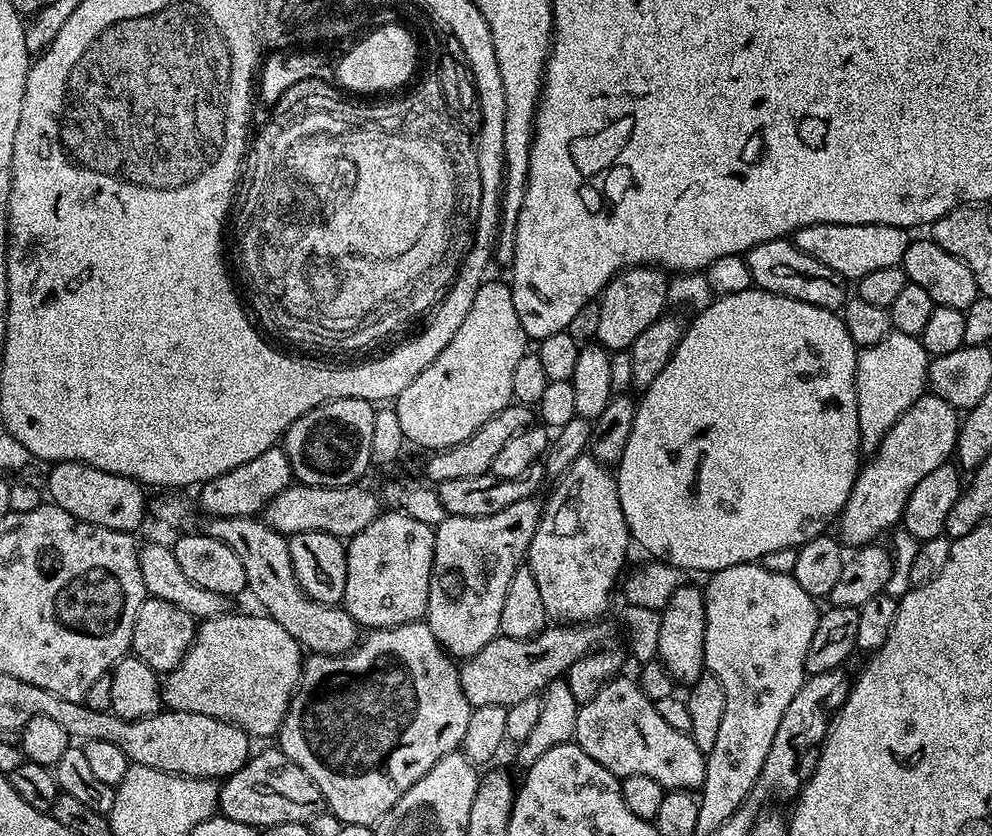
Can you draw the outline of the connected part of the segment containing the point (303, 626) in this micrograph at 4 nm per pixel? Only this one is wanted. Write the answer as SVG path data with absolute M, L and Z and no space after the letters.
M218 516L207 521L207 535L226 542L238 554L242 567L246 569L247 591L261 604L263 611L290 638L299 642L301 649L317 656L342 656L351 652L362 632L355 620L348 617L343 606L323 604L312 600L300 589L290 562L288 537L275 532L263 519L256 516Z

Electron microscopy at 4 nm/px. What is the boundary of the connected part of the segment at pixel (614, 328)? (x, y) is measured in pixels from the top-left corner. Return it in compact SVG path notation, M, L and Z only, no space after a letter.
M655 266L625 268L624 271L619 272L604 287L598 300L602 310L596 331L598 343L609 350L631 349L634 338L638 338L638 334L642 334L642 330L646 330L646 326L650 326L650 322L665 315L666 309L669 307L668 282L669 277Z

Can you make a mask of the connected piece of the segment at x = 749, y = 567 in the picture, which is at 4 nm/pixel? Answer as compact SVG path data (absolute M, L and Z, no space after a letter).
M753 562L730 566L726 570L718 570L707 577L708 585L703 585L704 605L706 606L706 642L704 643L704 667L711 675L722 682L722 690L726 694L726 714L722 714L722 727L732 732L732 750L740 750L740 754L770 754L770 746L774 746L774 734L778 734L778 726L782 722L782 714L786 714L786 706L794 702L794 694L804 684L806 673L804 663L810 650L810 642L814 638L814 630L818 619L817 601L791 575L774 574L774 570L766 570L763 563Z

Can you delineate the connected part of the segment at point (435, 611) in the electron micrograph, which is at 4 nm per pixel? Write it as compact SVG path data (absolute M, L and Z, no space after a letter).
M535 497L519 499L506 509L498 511L496 514L489 516L450 516L445 515L444 521L439 525L435 525L434 531L434 558L432 559L432 577L430 578L430 594L428 595L428 610L426 613L426 622L430 626L430 630L434 634L434 638L440 647L453 658L467 658L478 654L478 650L482 650L482 646L486 646L486 642L490 642L498 635L500 630L500 619L502 618L502 601L506 598L506 590L510 586L510 578L514 578L514 574L525 563L528 555L528 547L534 538L534 534L540 525L540 519L543 516L543 507L540 502L535 501Z

